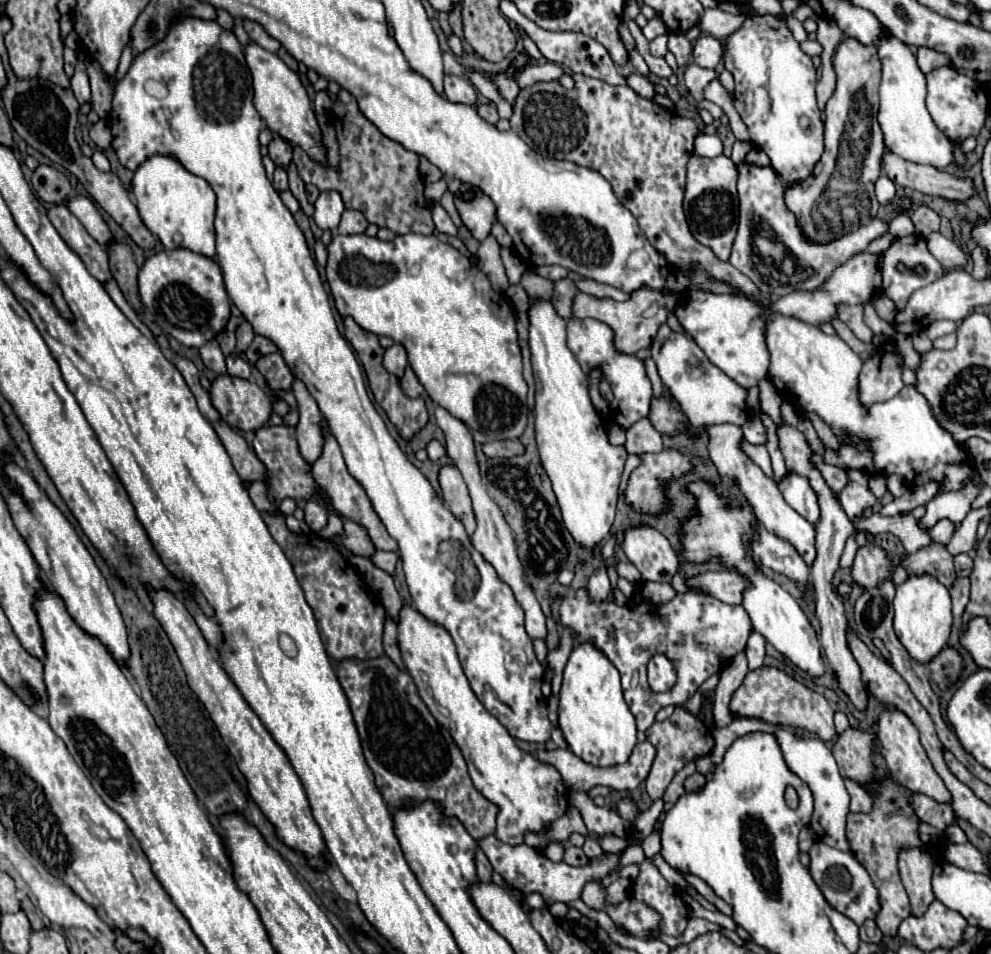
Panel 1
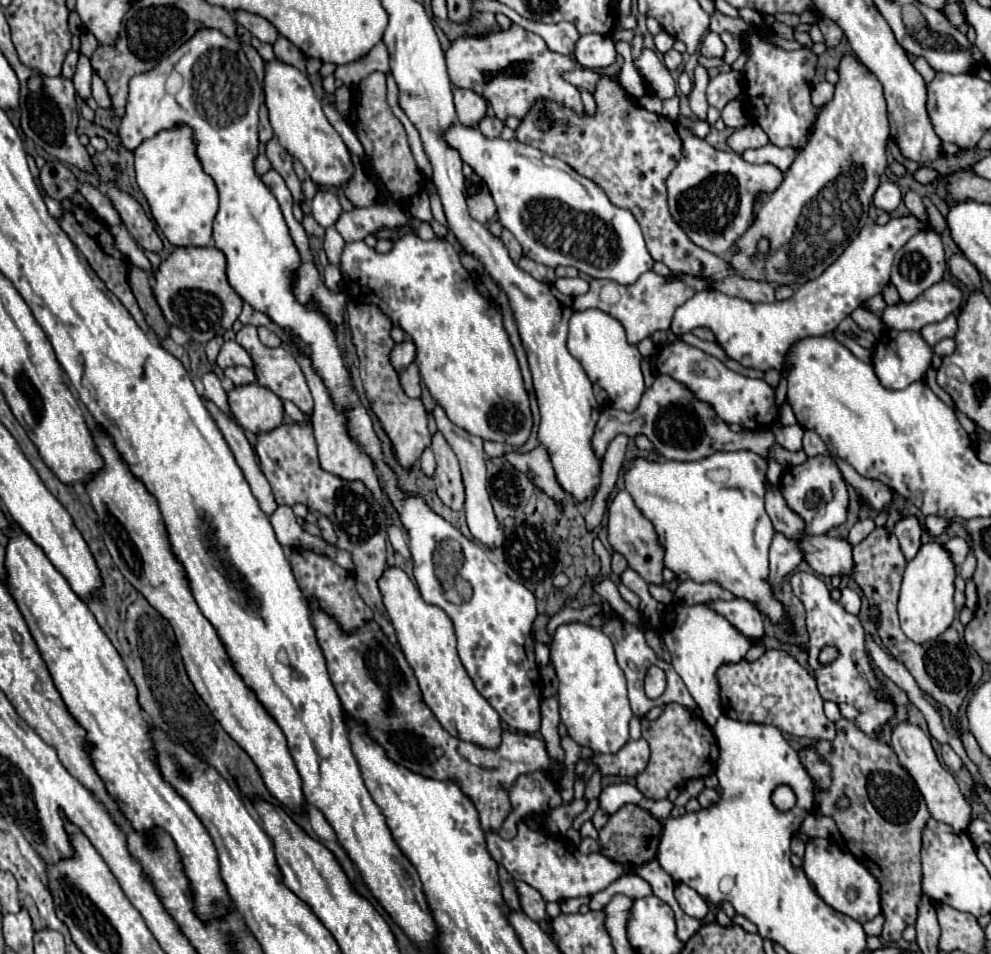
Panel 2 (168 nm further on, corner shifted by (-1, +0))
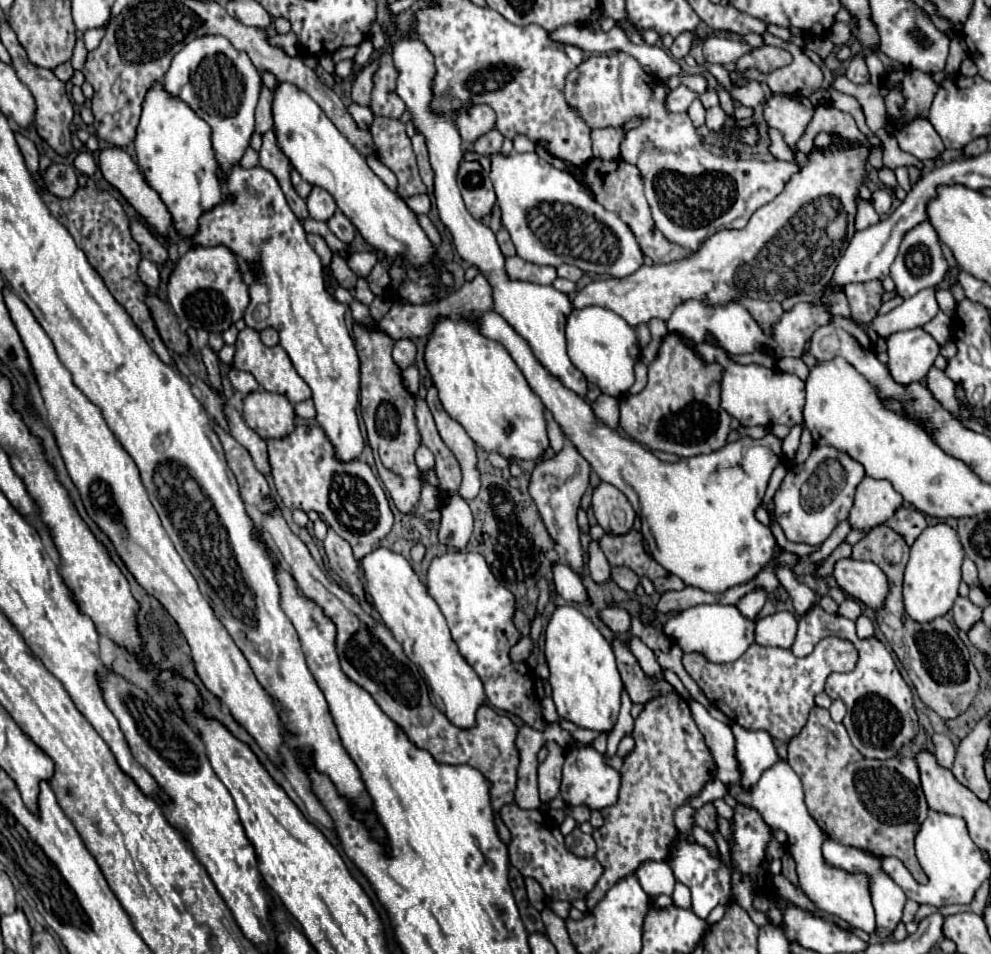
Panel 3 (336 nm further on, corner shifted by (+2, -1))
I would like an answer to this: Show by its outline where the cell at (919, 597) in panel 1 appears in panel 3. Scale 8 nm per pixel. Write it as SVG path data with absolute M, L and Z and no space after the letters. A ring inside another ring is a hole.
M945 522L927 526L921 536L911 546L911 556L905 568L903 598L907 614L917 622L929 622L937 616L945 616L955 598L961 582L961 564L963 564L963 546L957 538L955 528Z

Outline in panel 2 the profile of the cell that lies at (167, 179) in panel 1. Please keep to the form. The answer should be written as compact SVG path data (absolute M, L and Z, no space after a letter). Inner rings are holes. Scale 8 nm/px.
M182 125L170 131L162 131L152 139L146 139L134 151L134 165L136 183L144 193L152 217L158 223L164 237L176 247L210 245L212 221L218 211L218 191L212 177L202 171L202 165L194 151L192 131Z

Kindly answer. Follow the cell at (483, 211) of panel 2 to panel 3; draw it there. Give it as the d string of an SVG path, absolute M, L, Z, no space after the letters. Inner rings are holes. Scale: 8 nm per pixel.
M463 160L457 170L457 184L463 202L473 218L481 220L483 216L491 214L491 208L495 204L495 190L489 172L483 170L479 162Z

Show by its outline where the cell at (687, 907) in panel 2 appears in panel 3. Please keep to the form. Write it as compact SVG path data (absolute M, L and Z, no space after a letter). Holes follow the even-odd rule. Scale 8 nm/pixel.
M677 882L675 884L675 892L673 892L673 902L681 908L691 908L691 892L685 884Z

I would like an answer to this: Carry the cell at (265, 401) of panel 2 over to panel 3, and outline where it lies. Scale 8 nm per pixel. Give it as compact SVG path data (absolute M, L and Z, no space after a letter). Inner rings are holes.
M267 390L251 392L243 400L243 418L261 438L283 438L295 426L293 404L283 394Z

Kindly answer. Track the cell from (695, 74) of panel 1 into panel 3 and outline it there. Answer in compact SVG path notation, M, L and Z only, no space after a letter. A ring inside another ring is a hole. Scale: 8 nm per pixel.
M695 100L695 102L689 106L687 114L689 114L689 118L693 120L695 126L703 126L703 124L705 124L705 108L701 106L699 100Z

